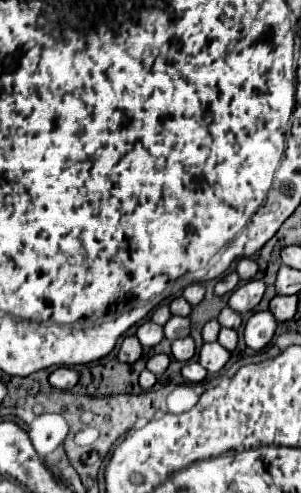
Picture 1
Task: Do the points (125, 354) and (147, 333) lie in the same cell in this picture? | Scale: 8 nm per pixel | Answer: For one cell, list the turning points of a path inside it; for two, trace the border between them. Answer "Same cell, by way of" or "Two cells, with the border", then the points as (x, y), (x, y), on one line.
Two cells, with the border (136, 336), (139, 339), (141, 346), (146, 349)

